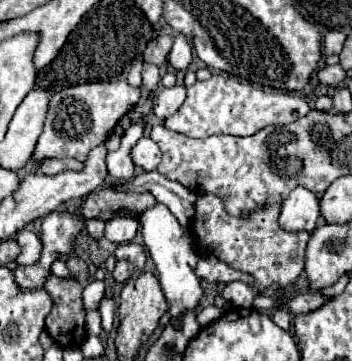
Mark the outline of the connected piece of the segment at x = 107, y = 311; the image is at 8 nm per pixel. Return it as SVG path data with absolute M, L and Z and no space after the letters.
M105 294L99 302L99 312L101 312L101 318L103 318L103 330L109 332L111 326L113 326L113 316L115 316L115 300Z

